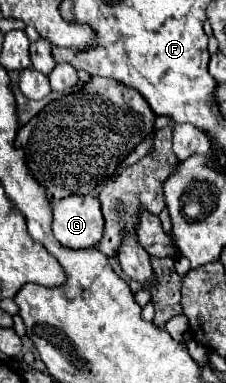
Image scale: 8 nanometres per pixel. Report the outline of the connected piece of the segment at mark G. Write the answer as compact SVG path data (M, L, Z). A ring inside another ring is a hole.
M70 195L66 199L60 199L52 211L52 231L64 247L86 249L94 247L102 239L104 217L98 197Z

